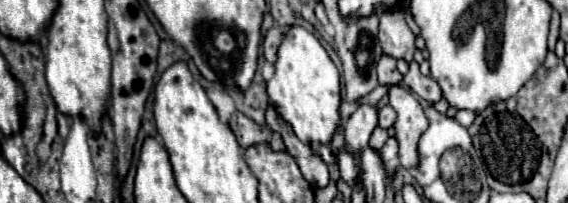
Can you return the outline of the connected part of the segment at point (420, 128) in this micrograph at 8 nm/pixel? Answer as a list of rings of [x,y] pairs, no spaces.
[[[401,85],[389,89],[389,105],[397,111],[395,139],[399,143],[401,167],[415,167],[417,165],[417,143],[419,143],[419,137],[427,131],[429,121],[417,97]]]

